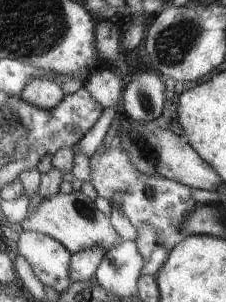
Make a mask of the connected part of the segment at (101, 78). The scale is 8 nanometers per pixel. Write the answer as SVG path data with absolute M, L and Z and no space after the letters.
M105 65L84 82L83 88L106 109L117 106L125 89L125 82L109 65Z

